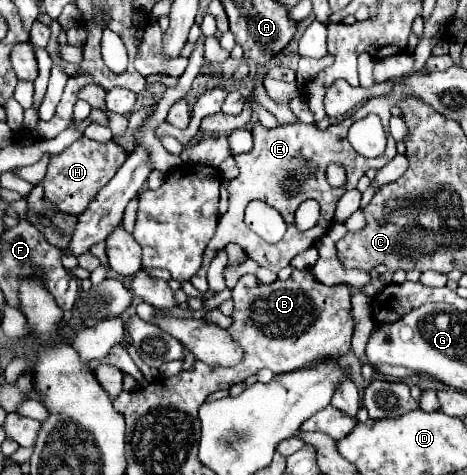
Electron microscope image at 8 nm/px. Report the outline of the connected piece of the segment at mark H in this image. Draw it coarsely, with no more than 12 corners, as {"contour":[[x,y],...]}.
{"contour":[[80,137],[42,181],[58,211],[80,215],[126,153]]}

